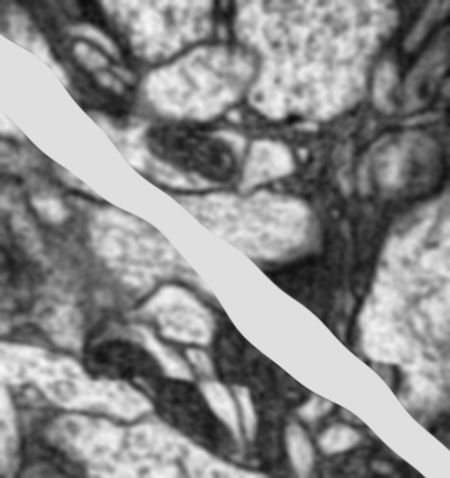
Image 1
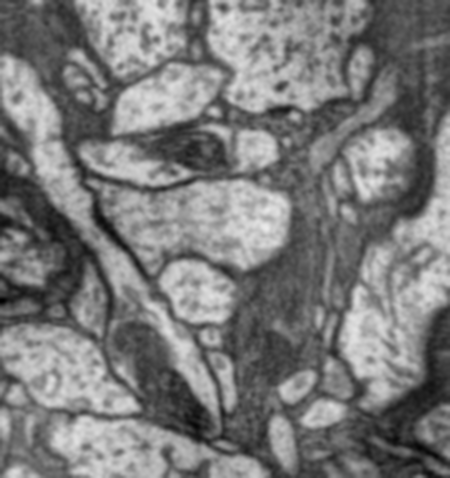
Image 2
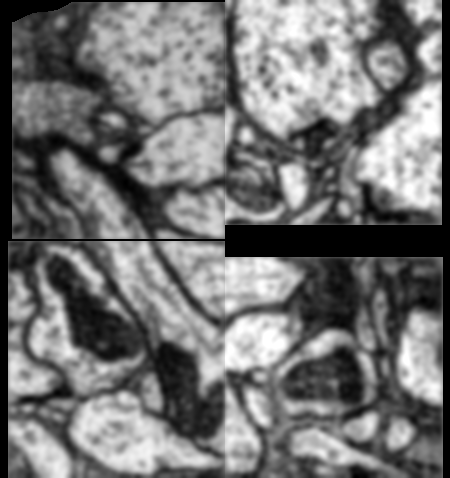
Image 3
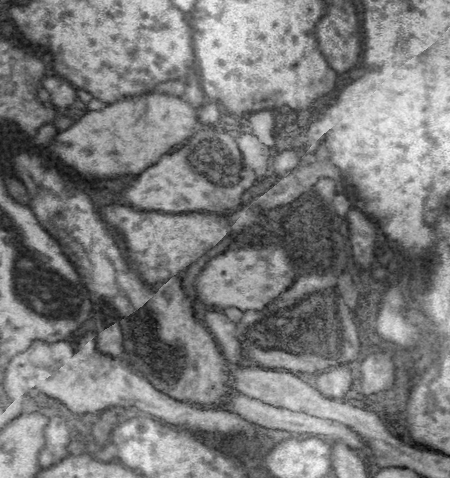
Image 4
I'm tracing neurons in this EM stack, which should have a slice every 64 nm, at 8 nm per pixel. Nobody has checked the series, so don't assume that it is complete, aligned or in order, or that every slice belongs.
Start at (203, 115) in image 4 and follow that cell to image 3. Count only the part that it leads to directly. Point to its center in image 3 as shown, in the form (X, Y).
(247, 134)

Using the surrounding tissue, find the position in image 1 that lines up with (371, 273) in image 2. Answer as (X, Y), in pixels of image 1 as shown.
(397, 259)

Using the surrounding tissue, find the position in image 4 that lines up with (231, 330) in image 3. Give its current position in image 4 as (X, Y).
(205, 268)

